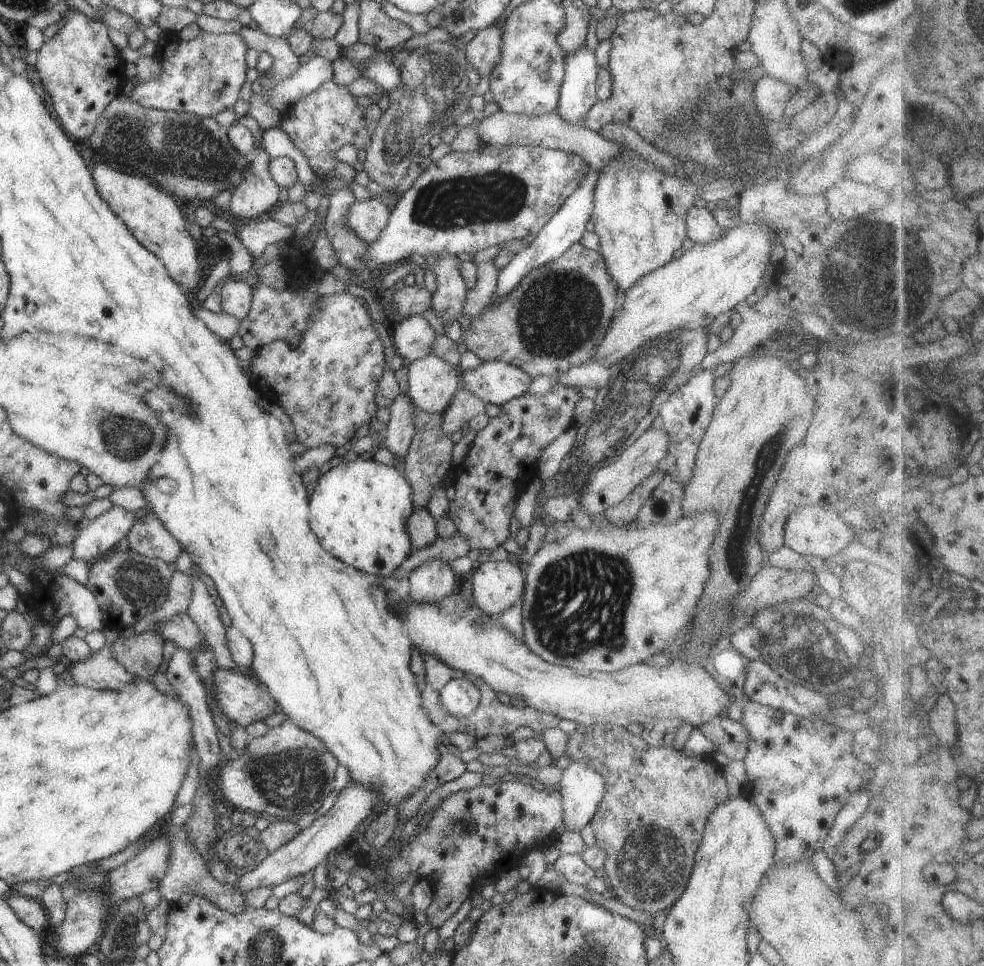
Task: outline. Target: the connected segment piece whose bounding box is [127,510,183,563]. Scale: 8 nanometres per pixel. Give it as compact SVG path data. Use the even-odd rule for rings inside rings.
M152 510L133 524L127 536L132 551L167 563L176 562L183 551L181 544Z

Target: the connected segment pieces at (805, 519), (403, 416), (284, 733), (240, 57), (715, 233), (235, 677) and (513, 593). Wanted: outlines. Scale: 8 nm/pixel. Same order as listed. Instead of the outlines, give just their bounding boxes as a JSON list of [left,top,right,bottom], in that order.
[[784,506,853,559],[384,393,416,457],[245,719,326,759],[130,30,247,118],[685,206,725,245],[213,668,277,727],[472,558,525,616]]

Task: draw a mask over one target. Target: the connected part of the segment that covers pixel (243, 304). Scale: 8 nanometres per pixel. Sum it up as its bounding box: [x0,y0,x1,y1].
[218,280,252,321]

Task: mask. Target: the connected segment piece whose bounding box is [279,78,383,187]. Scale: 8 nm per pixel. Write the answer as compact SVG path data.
M333 78L299 98L291 109L279 127L289 134L292 142L304 153L316 176L325 181L332 176L341 176L348 187L351 186L357 175L354 167L339 161L334 154L345 144L354 145L357 150L366 150L383 111L374 102L362 105L350 93L348 85L339 85Z

